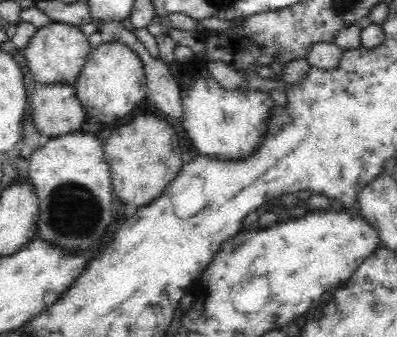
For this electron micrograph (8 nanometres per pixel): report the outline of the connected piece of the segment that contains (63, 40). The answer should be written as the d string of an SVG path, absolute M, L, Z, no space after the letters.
M54 21L38 28L24 49L30 74L32 74L36 84L53 85L54 82L75 84L92 46L81 27Z

